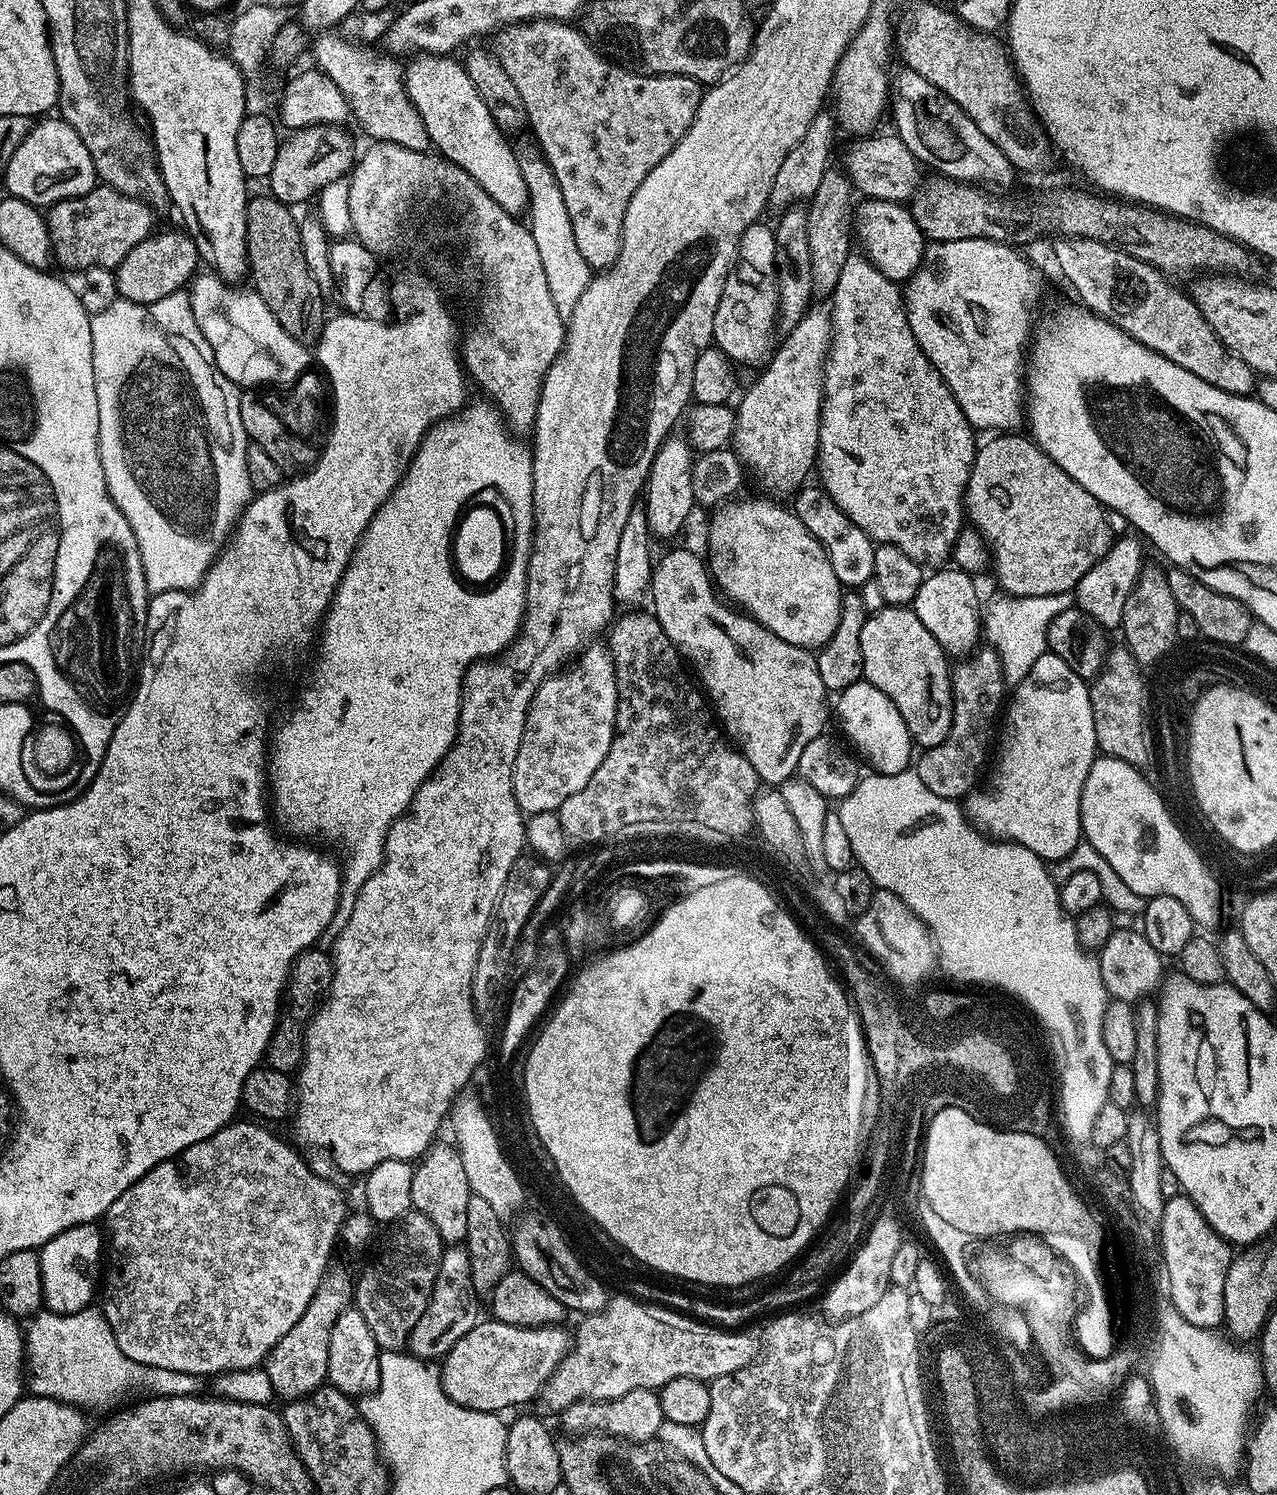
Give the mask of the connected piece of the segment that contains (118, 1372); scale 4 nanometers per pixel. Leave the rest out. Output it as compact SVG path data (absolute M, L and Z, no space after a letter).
M89 1306L82 1312L59 1316L57 1312L41 1310L31 1317L28 1328L28 1368L32 1377L28 1384L31 1395L45 1396L58 1400L61 1404L75 1404L82 1410L96 1408L99 1404L108 1404L115 1396L120 1396L128 1387L144 1387L145 1393L152 1396L198 1396L205 1391L205 1377L186 1374L178 1370L162 1370L158 1366L146 1366L126 1358L122 1350L118 1350L118 1342L114 1342L114 1334L110 1326L102 1319L99 1311Z

